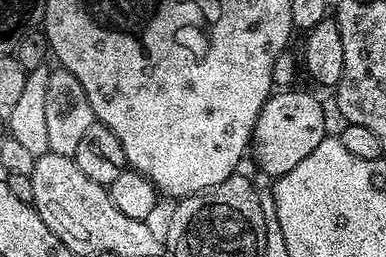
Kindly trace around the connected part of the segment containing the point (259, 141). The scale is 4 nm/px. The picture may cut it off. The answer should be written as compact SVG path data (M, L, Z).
M280 88L268 95L266 104L254 124L250 154L256 157L260 170L272 180L282 177L294 164L302 164L326 136L324 106L312 94L297 88Z

